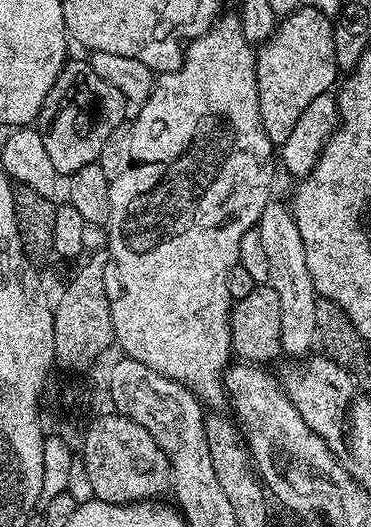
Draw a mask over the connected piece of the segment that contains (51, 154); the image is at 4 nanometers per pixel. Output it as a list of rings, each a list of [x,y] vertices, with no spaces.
[[[71,58],[66,62],[56,77],[56,85],[48,93],[40,116],[44,150],[59,175],[69,177],[84,169],[84,165],[98,162],[100,149],[104,149],[104,141],[108,141],[112,129],[127,122],[126,110],[124,93],[97,75],[89,61]]]

